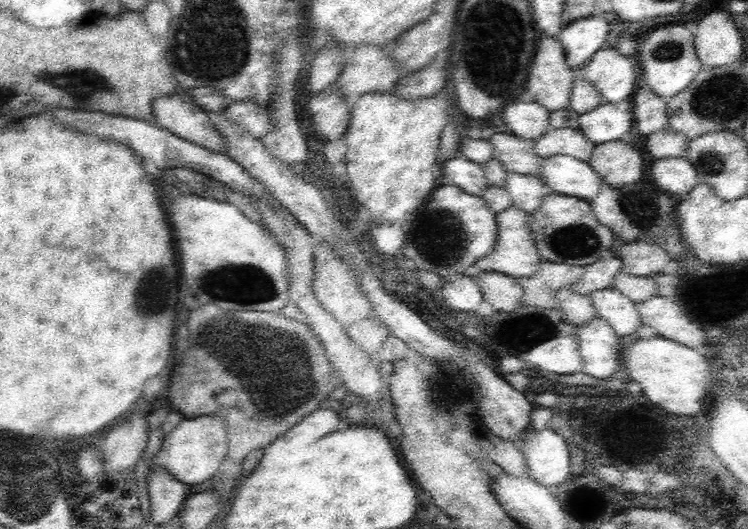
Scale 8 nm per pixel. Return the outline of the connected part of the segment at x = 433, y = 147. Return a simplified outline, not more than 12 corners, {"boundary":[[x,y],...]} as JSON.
{"boundary":[[338,84],[310,100],[344,136],[344,186],[374,224],[410,222],[438,188],[444,92]]}

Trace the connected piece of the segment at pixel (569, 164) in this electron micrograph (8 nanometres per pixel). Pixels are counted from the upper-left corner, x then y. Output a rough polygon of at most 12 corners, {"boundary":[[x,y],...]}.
{"boundary":[[544,158],[540,176],[558,196],[588,202],[602,180],[588,162]]}

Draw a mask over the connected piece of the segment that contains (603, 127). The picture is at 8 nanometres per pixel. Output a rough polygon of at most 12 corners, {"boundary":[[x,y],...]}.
{"boundary":[[602,102],[582,114],[580,132],[596,146],[632,128],[630,108]]}

